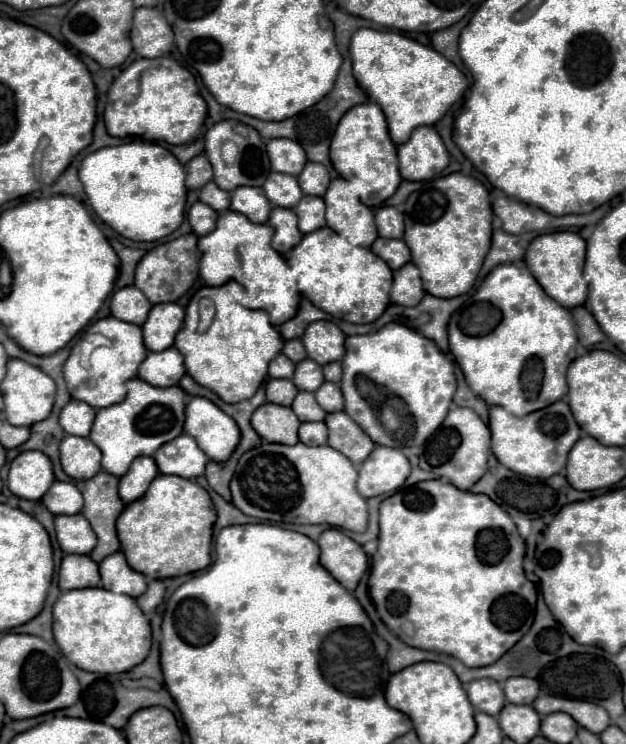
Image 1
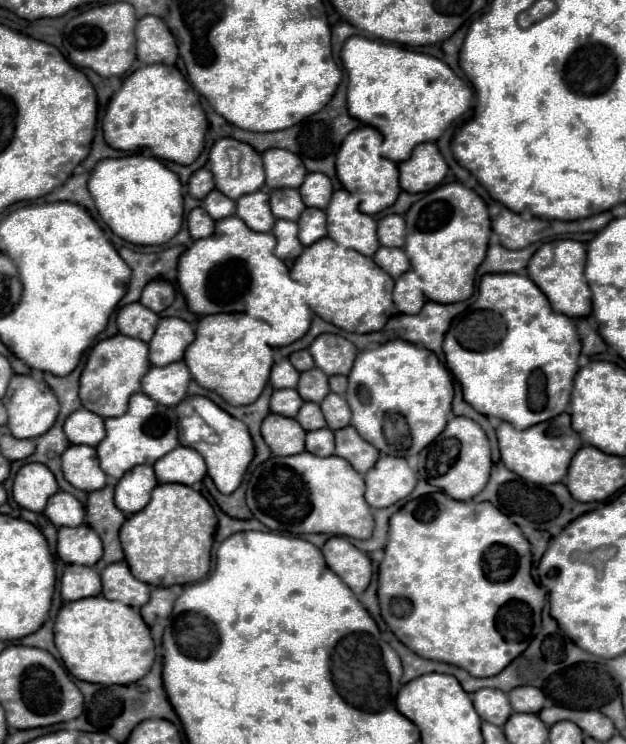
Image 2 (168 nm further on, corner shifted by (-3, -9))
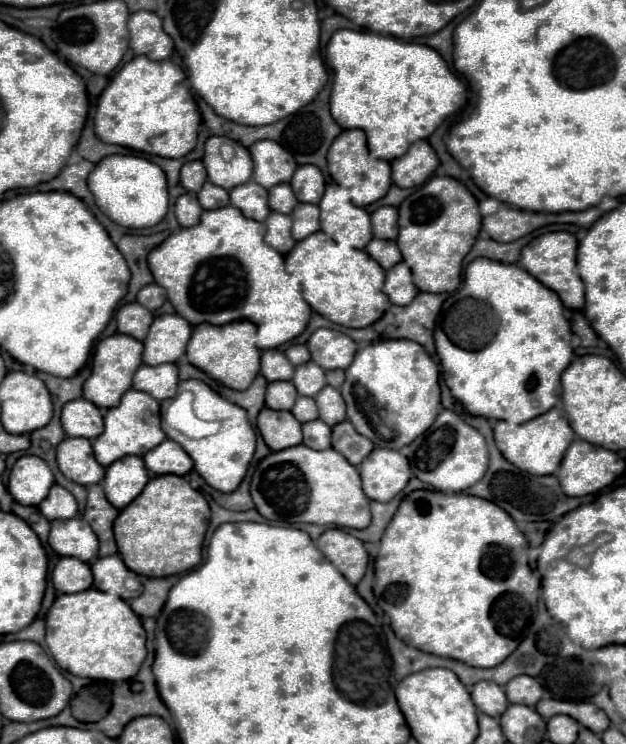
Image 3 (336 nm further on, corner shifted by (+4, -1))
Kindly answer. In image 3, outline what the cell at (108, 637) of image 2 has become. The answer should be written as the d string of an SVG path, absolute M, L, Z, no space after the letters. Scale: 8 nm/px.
M89 588L77 594L59 594L45 618L45 642L59 668L95 680L129 680L145 660L145 630L131 606L101 590Z

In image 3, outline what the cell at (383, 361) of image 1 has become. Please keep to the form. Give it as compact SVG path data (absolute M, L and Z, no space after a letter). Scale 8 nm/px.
M377 340L357 350L351 366L345 370L345 382L339 388L347 404L347 418L359 434L369 438L375 446L399 450L421 436L441 410L439 368L425 352L425 348L413 340Z

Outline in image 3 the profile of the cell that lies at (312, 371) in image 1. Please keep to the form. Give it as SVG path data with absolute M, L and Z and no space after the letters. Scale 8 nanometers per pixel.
M311 360L295 368L295 376L291 380L301 396L315 396L327 382L325 372Z

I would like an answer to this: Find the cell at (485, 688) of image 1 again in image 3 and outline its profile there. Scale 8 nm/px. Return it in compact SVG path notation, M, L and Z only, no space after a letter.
M477 682L471 688L471 698L479 712L489 714L493 718L499 718L509 706L505 690L495 682Z

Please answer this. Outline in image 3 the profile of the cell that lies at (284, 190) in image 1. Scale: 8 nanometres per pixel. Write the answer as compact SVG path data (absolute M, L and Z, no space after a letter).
M277 184L269 190L269 208L271 210L281 212L281 214L291 214L295 204L297 204L297 198L289 184Z

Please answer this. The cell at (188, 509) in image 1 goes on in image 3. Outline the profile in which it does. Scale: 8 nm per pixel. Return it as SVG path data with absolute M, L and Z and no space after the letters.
M175 474L153 476L145 490L115 520L115 542L129 570L163 578L183 574L201 562L201 546L209 524L209 504L191 484Z

